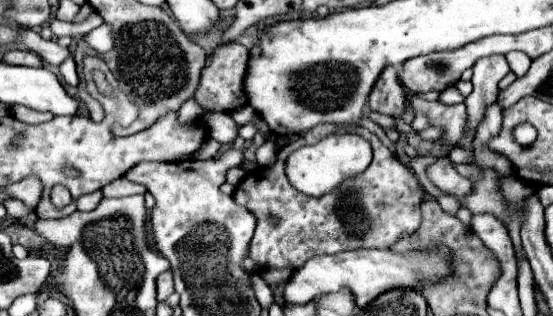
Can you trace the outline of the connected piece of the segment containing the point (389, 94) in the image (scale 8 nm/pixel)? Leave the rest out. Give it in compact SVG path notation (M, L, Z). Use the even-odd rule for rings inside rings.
M386 66L382 70L382 74L372 86L368 104L372 110L388 116L400 116L404 112L406 92L398 82L398 70L394 66Z

